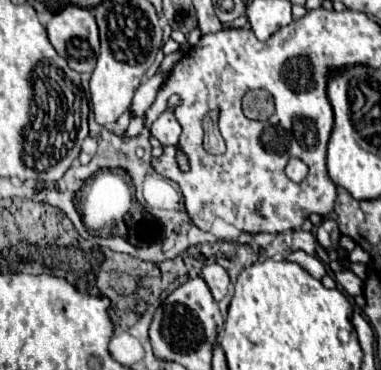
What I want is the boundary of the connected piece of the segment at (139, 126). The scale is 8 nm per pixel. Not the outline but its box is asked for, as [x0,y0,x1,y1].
[127,114,147,136]

